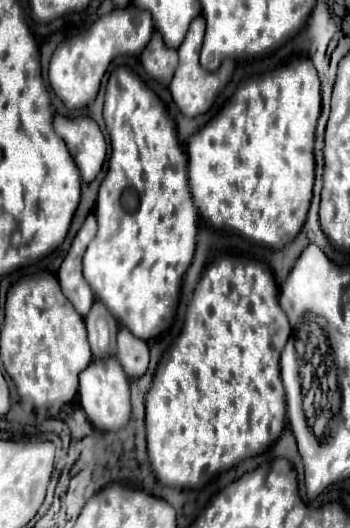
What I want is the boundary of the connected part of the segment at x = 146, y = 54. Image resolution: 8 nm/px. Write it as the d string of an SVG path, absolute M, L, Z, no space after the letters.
M155 30L153 38L149 40L149 44L141 54L141 64L145 72L163 86L167 86L167 82L171 82L171 74L175 72L175 62L177 62L177 50L165 46L163 36Z

